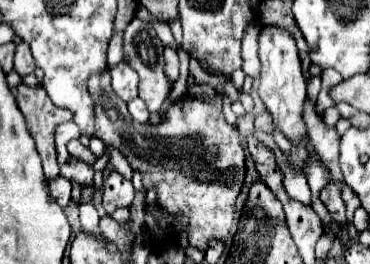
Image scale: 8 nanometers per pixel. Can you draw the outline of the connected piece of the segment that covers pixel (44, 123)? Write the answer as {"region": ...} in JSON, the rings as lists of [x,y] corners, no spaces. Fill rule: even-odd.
{"region":[[[18,86],[18,108],[22,110],[28,130],[36,142],[36,148],[42,156],[44,174],[48,180],[54,180],[58,176],[58,164],[56,164],[56,148],[54,148],[54,130],[58,124],[72,120],[72,112],[66,108],[54,106],[42,86]]]}

